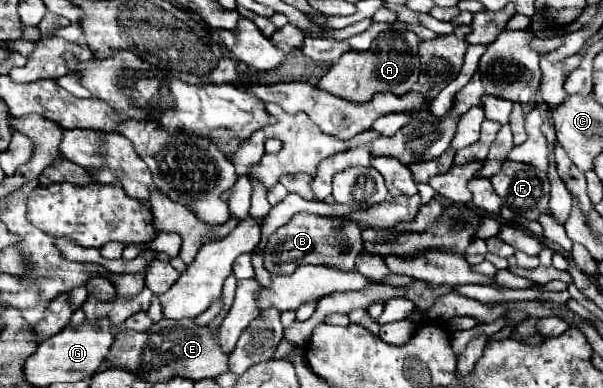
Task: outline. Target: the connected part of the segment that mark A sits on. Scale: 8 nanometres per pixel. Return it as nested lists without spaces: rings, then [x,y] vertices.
[[[409,30],[381,32],[373,40],[369,50],[365,50],[365,52],[351,50],[351,52],[343,54],[339,58],[339,62],[333,64],[327,70],[327,74],[319,80],[317,88],[331,92],[337,98],[351,100],[355,104],[363,104],[363,102],[371,100],[377,92],[395,92],[397,96],[401,96],[407,90],[411,90],[411,86],[415,84],[415,80],[419,76],[417,46],[419,46],[419,38]]]

